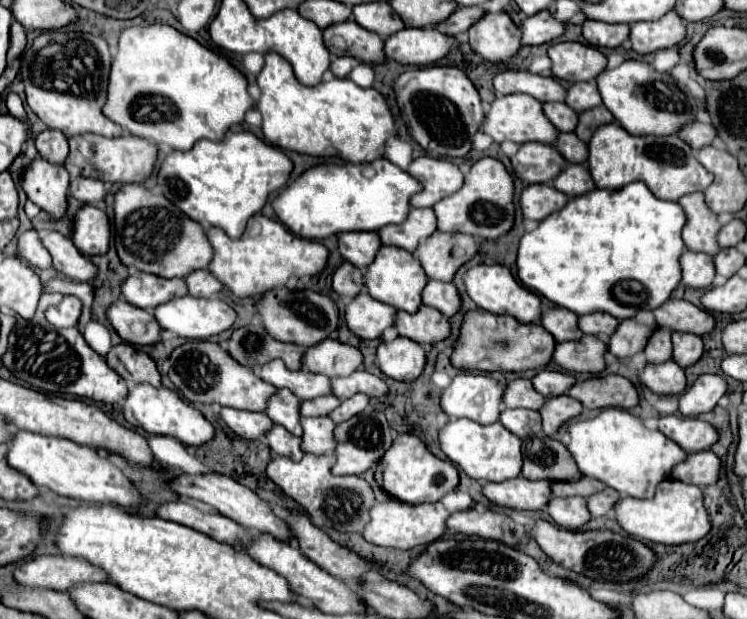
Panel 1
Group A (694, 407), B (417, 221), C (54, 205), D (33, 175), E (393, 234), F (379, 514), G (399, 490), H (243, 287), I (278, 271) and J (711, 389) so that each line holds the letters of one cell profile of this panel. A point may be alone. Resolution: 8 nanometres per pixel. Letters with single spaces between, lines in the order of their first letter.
A J
B E
C D
F
G
H I

